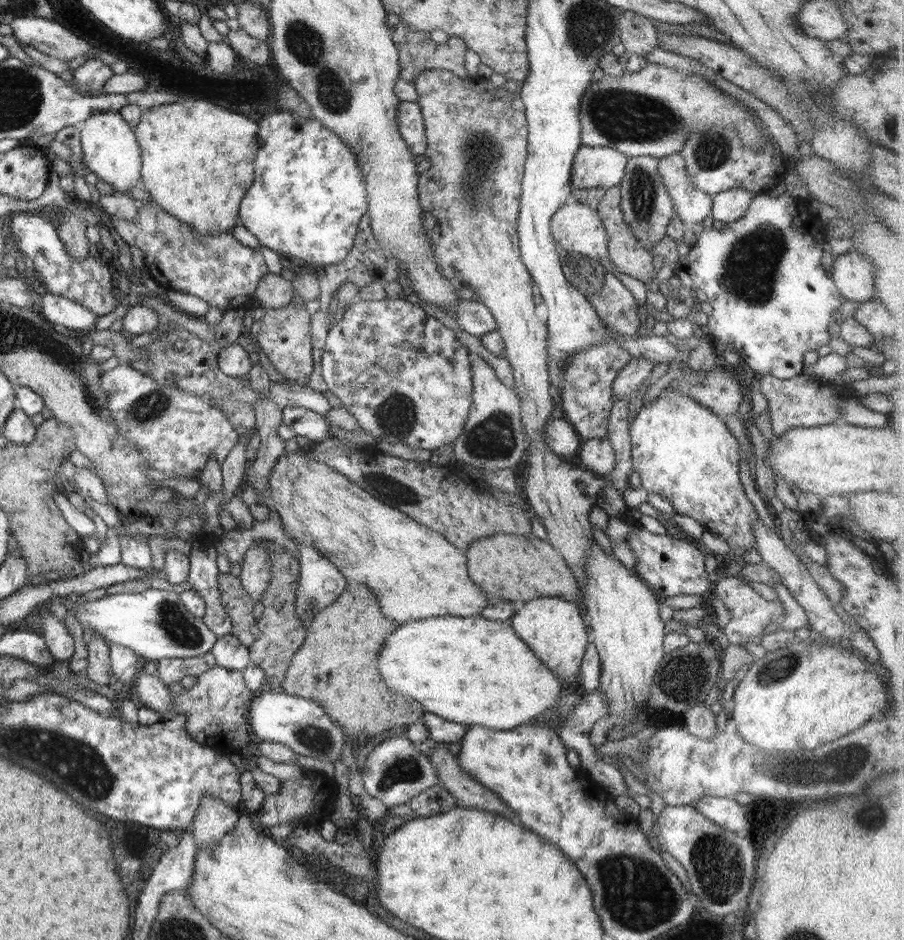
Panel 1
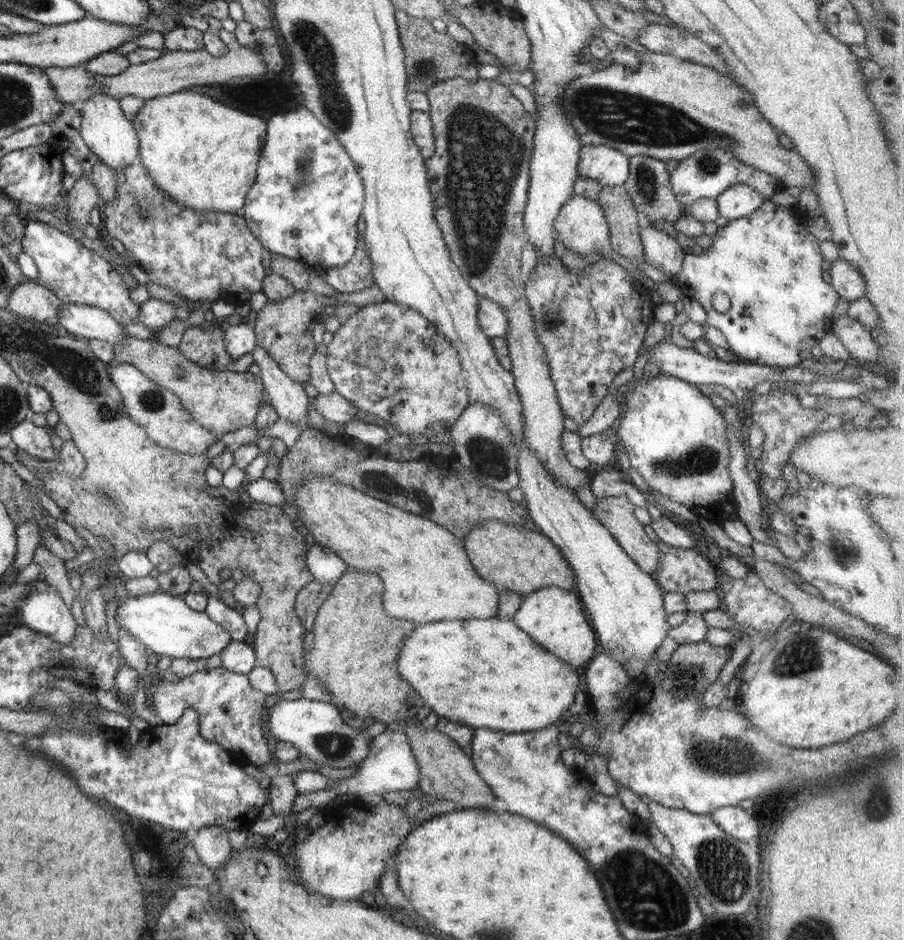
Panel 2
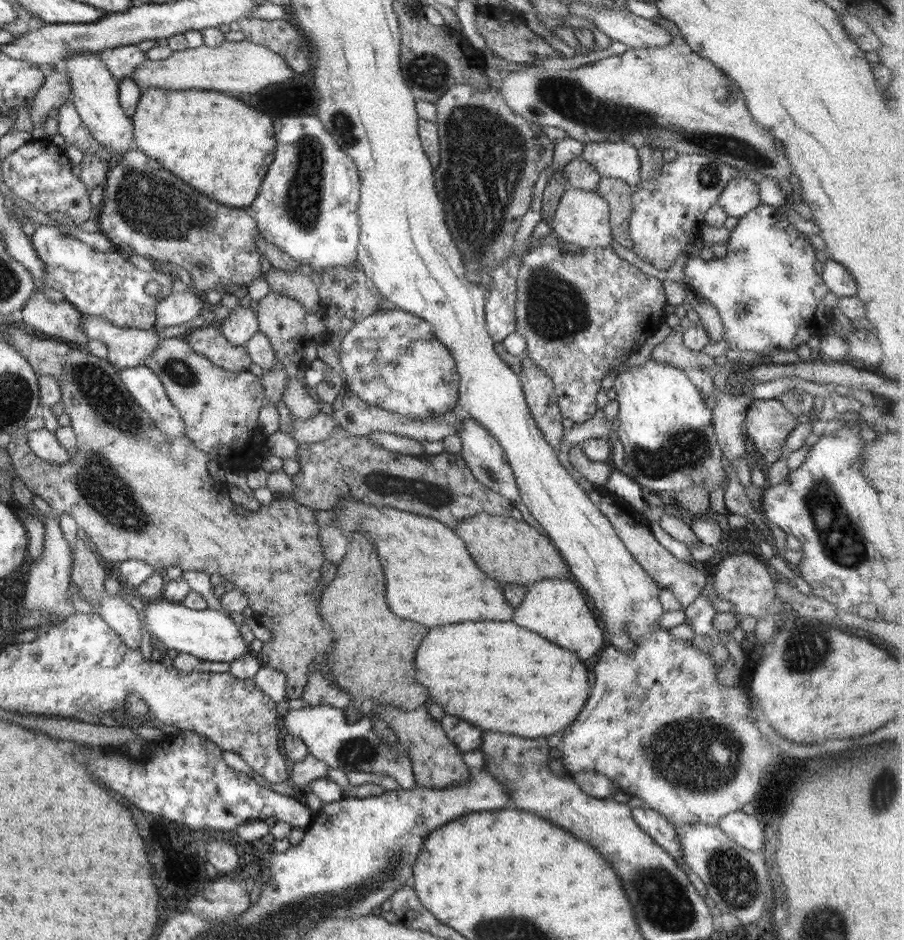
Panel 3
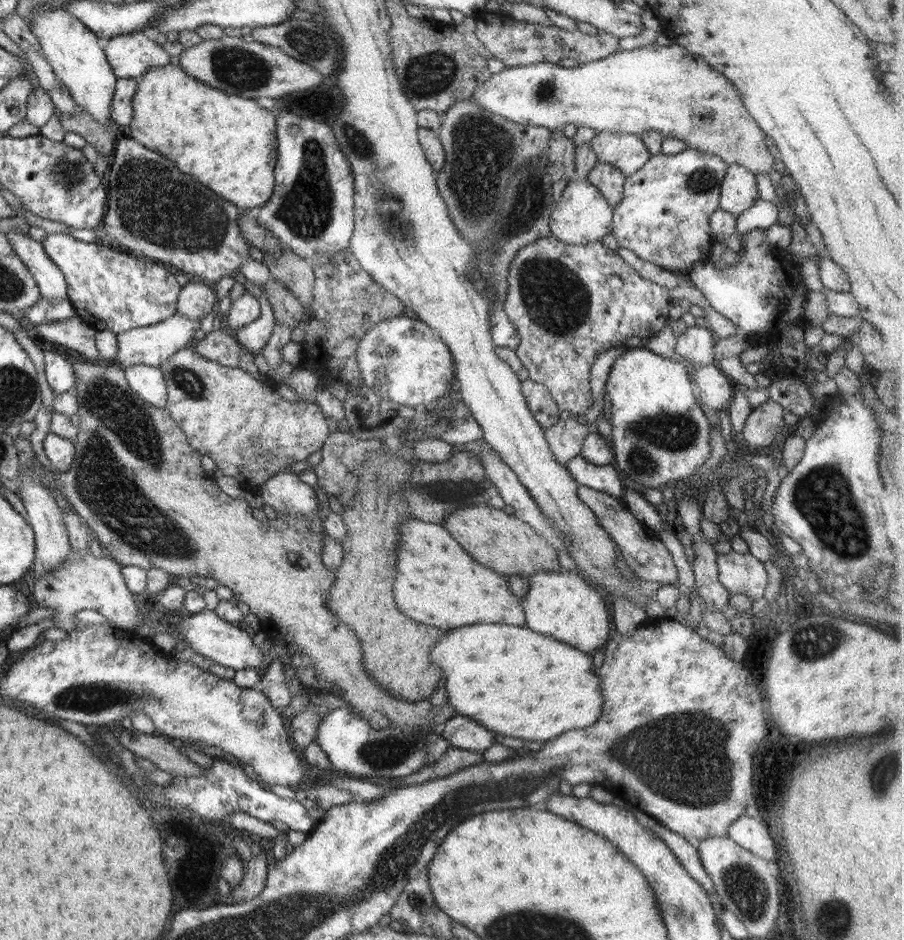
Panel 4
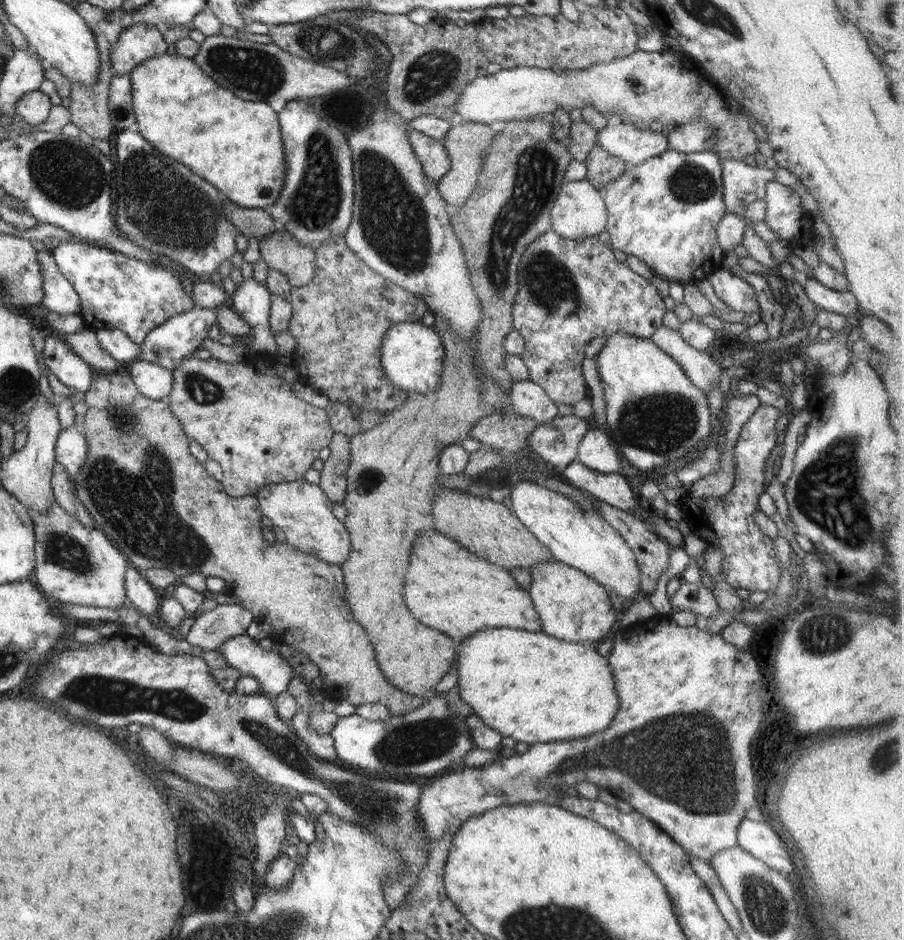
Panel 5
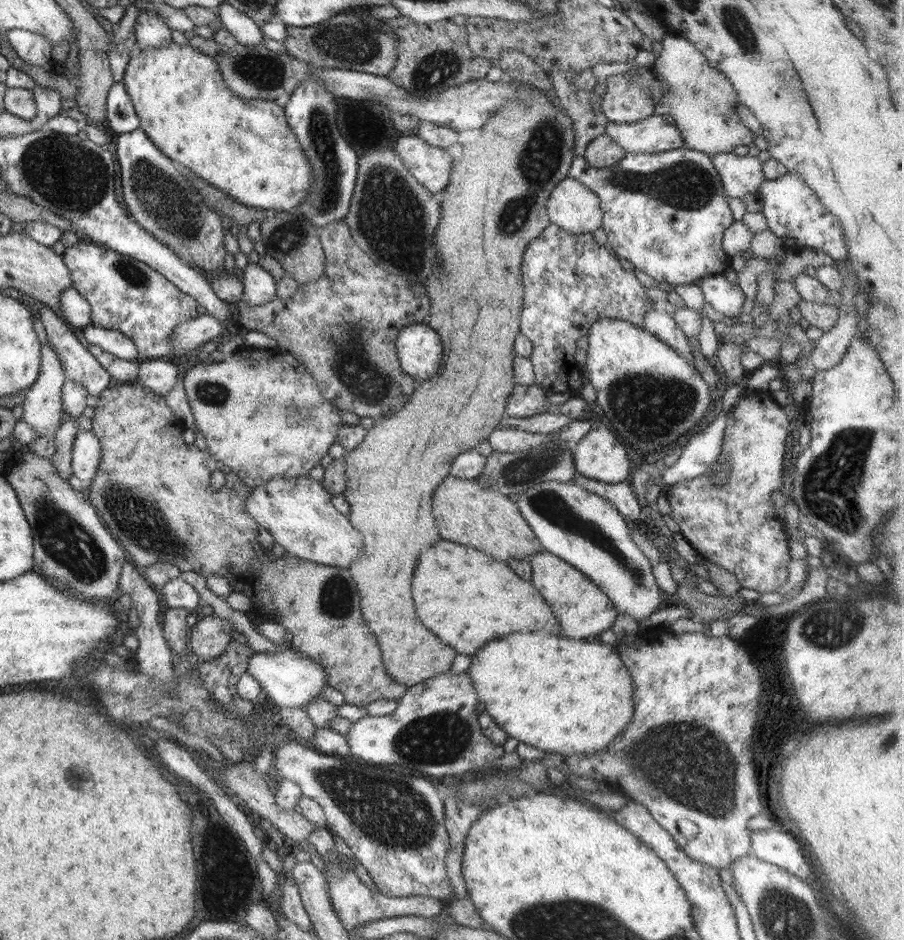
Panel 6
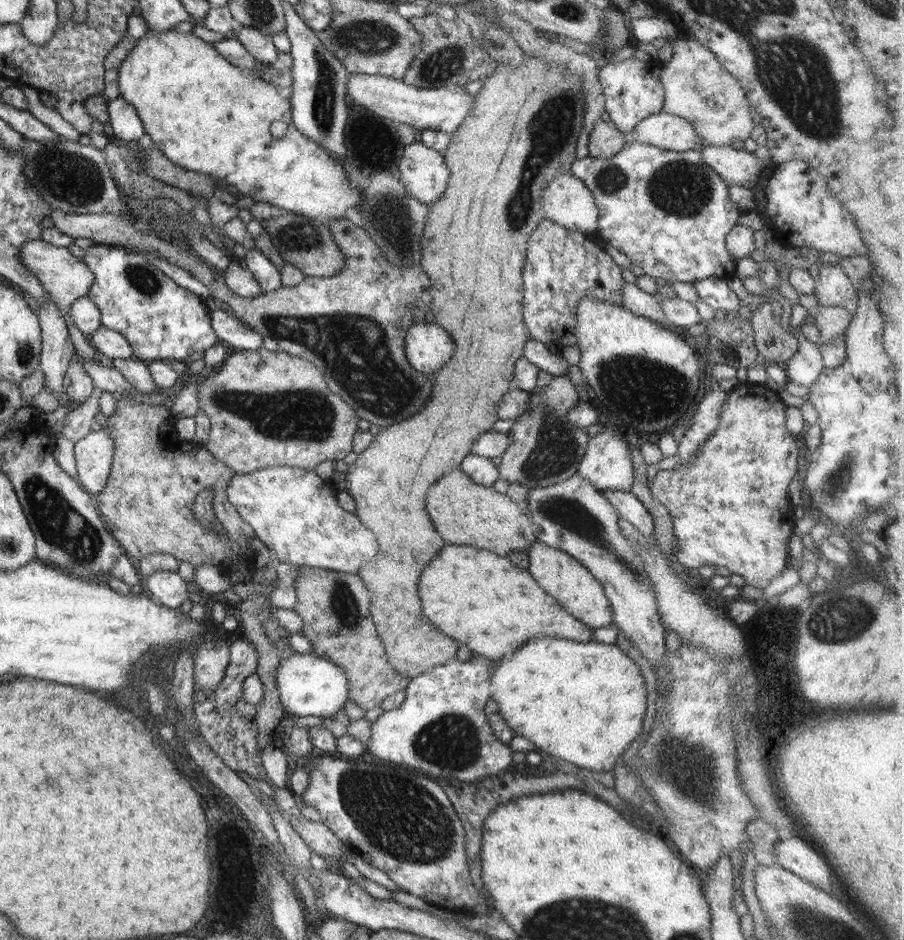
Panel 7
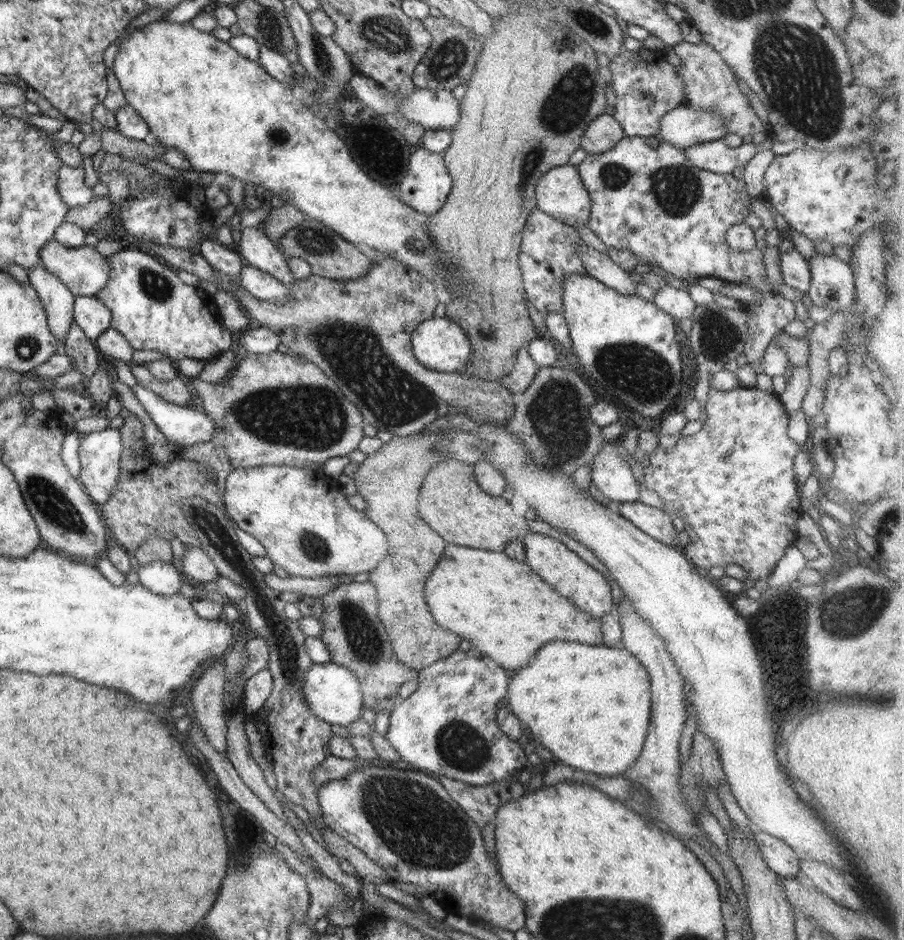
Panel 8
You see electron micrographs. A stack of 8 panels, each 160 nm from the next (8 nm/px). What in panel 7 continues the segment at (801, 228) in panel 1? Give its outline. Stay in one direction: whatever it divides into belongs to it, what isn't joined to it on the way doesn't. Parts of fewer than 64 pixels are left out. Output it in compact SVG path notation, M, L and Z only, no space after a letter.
M710 277L695 281L698 296L720 315L739 312L740 299L726 283L726 278Z

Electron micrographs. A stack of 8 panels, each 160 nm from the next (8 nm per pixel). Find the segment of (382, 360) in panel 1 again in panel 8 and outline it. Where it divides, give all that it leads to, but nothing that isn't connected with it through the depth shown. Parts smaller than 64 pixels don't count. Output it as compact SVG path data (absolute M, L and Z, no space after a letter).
M432 317L421 322L411 334L411 345L414 356L422 366L442 373L460 373L469 363L471 342L468 335L446 317Z

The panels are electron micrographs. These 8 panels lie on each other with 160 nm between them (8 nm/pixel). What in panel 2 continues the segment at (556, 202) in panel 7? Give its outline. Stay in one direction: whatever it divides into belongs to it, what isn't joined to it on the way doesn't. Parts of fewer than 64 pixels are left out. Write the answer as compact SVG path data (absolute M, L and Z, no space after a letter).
M573 195L562 206L554 228L558 241L582 255L606 256L613 250L607 218L600 203L593 199Z

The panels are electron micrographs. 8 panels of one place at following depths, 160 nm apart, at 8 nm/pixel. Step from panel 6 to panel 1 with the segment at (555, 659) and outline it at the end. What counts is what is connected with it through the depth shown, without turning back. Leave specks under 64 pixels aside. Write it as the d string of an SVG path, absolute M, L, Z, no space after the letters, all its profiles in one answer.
M480 615L406 622L386 636L379 654L378 671L390 690L418 700L426 712L468 727L478 725L494 730L512 730L552 708L566 688L514 632L510 622L494 621Z

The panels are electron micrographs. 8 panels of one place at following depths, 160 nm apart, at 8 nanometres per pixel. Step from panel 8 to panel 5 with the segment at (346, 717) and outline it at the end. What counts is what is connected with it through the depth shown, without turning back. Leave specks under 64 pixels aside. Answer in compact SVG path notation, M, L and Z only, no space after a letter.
M248 635L229 638L216 649L231 668L238 670L241 675L256 678L266 696L274 699L287 691L293 670L277 651L264 648Z

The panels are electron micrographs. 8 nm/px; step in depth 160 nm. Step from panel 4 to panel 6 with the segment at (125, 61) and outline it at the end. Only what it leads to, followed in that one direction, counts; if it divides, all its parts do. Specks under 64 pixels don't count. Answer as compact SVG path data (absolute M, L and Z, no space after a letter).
M142 9L134 27L139 51L150 47L156 49L168 47L173 42L172 31L158 15Z

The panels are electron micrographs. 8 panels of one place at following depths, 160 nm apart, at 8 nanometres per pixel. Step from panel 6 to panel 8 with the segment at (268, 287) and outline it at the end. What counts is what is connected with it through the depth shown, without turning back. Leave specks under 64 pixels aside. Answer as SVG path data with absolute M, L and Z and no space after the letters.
M261 225L241 227L238 250L246 265L270 274L286 285L296 281L285 254L266 236Z

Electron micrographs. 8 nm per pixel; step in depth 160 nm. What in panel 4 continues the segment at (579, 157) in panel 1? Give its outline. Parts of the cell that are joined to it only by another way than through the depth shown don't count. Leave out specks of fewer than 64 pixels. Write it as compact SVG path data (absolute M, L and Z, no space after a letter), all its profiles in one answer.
M608 131L596 134L589 142L598 157L598 162L619 168L627 177L640 170L651 157L645 142L636 134L620 134Z

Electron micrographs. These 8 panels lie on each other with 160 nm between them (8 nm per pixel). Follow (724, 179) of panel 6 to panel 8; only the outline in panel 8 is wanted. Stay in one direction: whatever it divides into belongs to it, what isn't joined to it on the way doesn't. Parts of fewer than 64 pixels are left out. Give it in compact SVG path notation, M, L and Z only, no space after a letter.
M723 139L698 143L684 150L688 160L699 169L709 170L716 174L732 174L736 168L748 164L757 153L753 144L743 144L732 148Z

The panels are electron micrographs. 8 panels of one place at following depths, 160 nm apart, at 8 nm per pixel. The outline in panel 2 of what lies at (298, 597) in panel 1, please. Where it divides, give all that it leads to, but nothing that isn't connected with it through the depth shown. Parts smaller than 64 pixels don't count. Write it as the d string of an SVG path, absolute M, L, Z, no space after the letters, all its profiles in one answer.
M313 543L307 550L305 561L313 580L327 585L336 584L348 569L347 564L333 550Z

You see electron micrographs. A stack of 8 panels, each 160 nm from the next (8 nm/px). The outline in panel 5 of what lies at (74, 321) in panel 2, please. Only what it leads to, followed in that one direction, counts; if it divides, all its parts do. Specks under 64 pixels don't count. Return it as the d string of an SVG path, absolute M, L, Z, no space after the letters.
M194 307L174 315L158 328L148 331L139 344L140 352L137 360L152 362L170 370L176 369L183 357L194 355L194 352L203 346L203 340L208 337L208 332L215 322L217 322L217 310L214 308Z

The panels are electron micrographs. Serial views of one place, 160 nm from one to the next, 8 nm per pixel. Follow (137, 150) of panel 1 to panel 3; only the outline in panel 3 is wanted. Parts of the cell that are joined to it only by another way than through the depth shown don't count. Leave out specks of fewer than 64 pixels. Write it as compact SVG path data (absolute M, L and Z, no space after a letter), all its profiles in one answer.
M76 53L72 57L66 57L66 61L59 68L69 74L72 87L70 101L84 126L88 127L94 140L110 150L115 158L122 157L134 147L134 129L131 117L122 110L119 103L118 80L112 76L96 53Z

